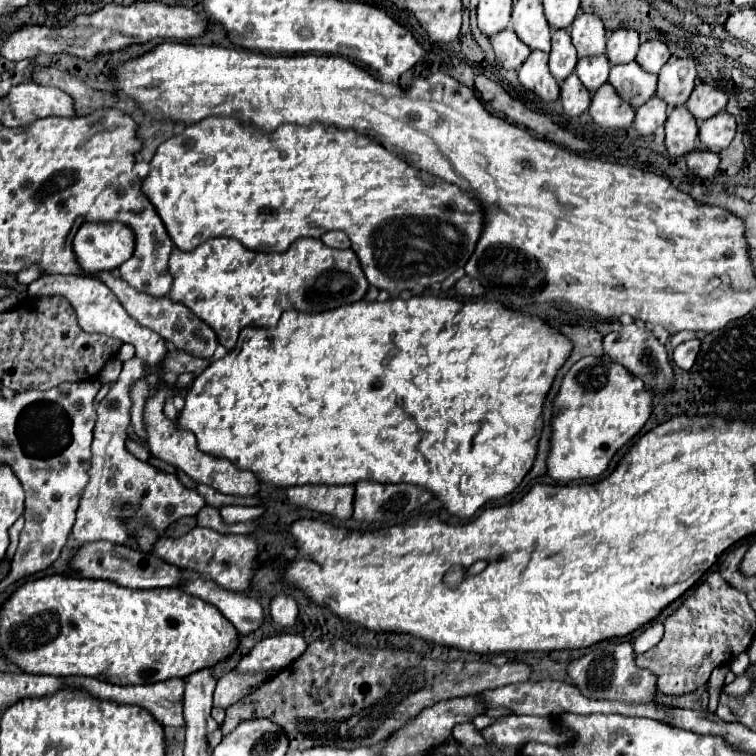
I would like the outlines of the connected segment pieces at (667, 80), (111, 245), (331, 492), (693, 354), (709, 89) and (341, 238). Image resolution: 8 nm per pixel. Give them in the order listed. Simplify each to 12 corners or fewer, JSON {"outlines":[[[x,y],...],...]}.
{"outlines":[[[669,60],[655,96],[683,106],[695,86],[695,64]],[[87,222],[73,238],[87,274],[119,268],[135,236],[121,222]],[[303,485],[287,490],[301,508],[347,520],[354,485]],[[685,340],[673,352],[679,368],[689,370],[697,358],[699,340]],[[697,84],[687,108],[697,122],[719,114],[727,94]],[[337,230],[321,236],[331,248],[351,248],[349,236]]]}

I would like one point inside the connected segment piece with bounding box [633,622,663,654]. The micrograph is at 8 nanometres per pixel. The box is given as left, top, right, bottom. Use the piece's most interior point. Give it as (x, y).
(648, 638)

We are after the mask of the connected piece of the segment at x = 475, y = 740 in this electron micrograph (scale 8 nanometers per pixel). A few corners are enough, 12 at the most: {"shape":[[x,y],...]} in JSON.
{"shape":[[471,722],[457,724],[453,738],[467,748],[479,746],[481,738]]}

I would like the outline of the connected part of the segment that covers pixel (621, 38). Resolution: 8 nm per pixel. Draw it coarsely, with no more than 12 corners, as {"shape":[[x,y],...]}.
{"shape":[[615,30],[607,40],[613,66],[633,62],[639,50],[635,30]]}

